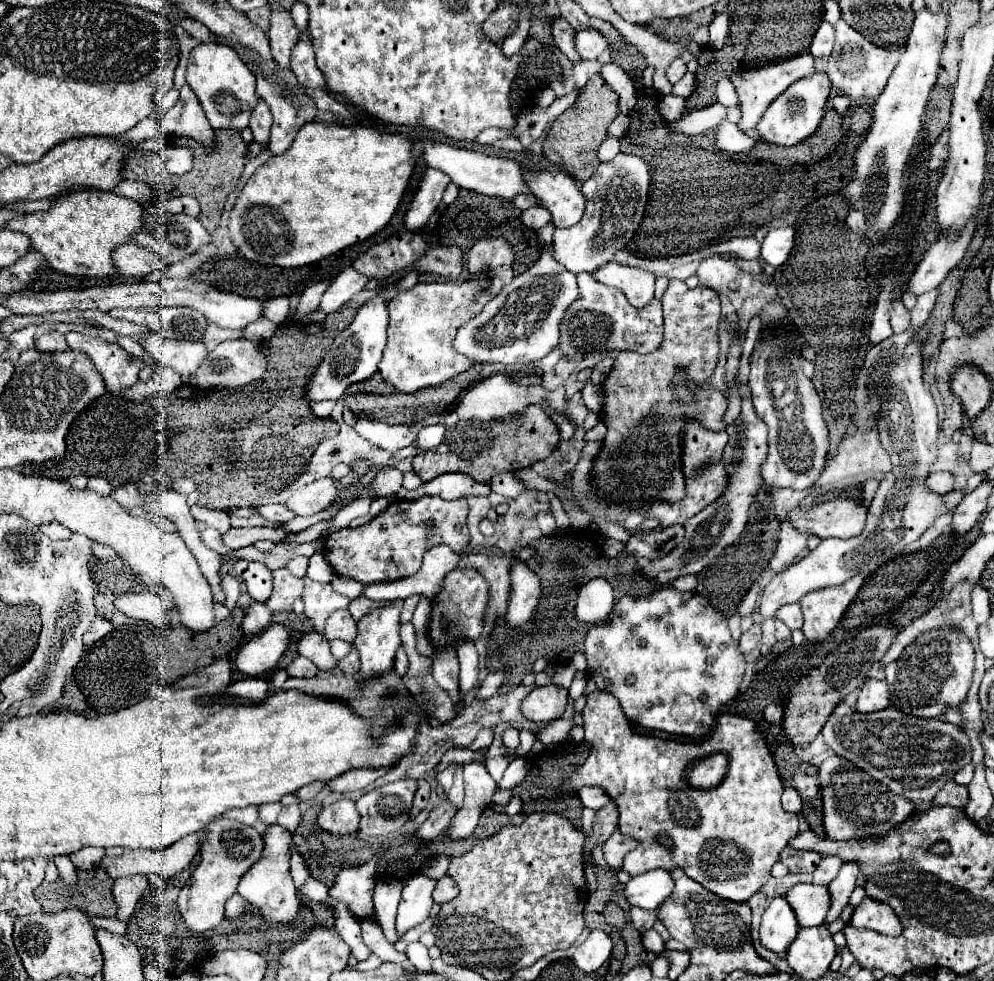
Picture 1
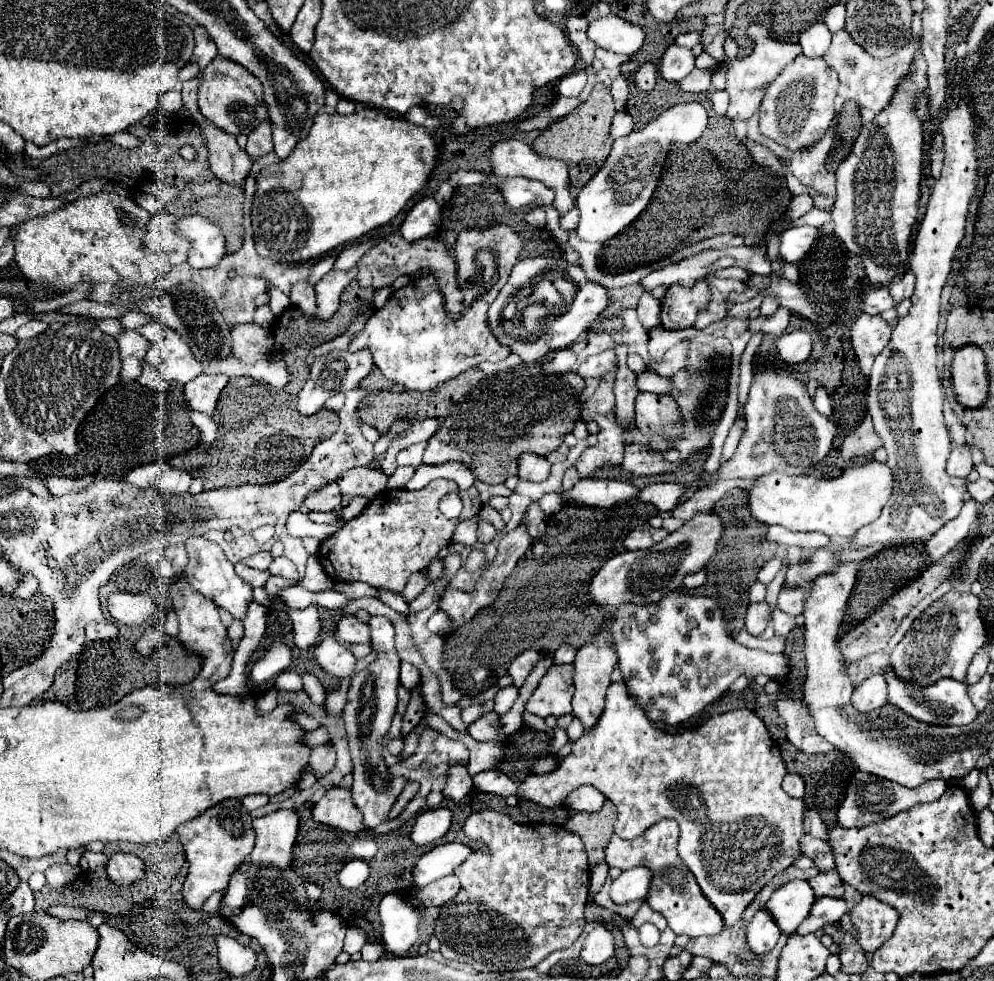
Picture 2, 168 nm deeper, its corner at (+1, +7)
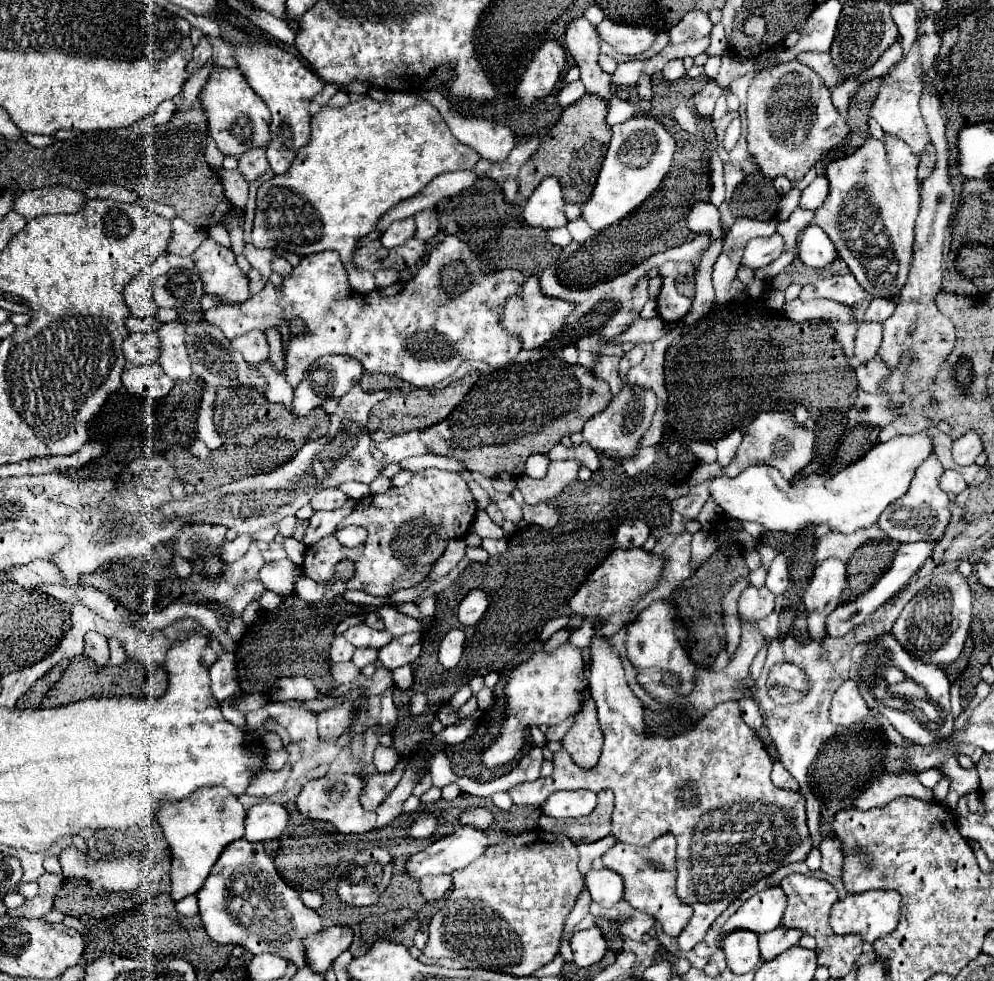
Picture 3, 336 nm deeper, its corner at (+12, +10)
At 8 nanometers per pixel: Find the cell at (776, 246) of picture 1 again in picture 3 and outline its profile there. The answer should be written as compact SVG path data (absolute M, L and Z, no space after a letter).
M807 225L799 235L799 259L809 267L825 267L837 259L837 251L819 225Z

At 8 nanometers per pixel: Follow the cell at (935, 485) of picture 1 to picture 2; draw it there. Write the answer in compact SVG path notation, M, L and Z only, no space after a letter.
M960 446L956 448L952 454L950 454L950 460L948 460L948 474L950 476L958 476L958 478L966 478L974 468L974 462L972 462L972 454L970 454L970 448L966 446Z

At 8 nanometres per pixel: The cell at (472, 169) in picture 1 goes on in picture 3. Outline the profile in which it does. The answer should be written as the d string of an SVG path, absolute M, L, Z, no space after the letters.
M545 177L531 197L523 205L523 219L529 225L541 227L541 229L553 229L567 225L565 211L563 211L563 193L561 185L555 177Z

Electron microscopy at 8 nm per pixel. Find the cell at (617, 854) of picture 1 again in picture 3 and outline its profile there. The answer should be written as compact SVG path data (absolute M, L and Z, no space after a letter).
M671 833L659 835L653 843L645 847L627 845L627 843L615 843L605 855L603 865L611 871L617 871L625 881L625 901L629 901L635 909L645 911L651 915L657 925L669 935L679 937L683 927L693 917L693 907L683 903L677 897L675 883L677 883L677 867L675 867L675 837Z

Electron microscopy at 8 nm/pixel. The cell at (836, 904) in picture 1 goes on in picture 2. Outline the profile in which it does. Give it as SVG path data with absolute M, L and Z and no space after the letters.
M828 896L818 898L816 904L812 906L810 914L796 928L796 934L800 934L800 936L814 934L826 922L838 922L844 912L846 912L846 900L842 900L842 898L828 898Z

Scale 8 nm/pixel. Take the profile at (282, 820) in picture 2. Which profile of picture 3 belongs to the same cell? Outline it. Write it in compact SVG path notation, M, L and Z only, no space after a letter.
M259 803L247 811L245 817L245 839L251 843L277 839L289 821L289 813L277 803Z

